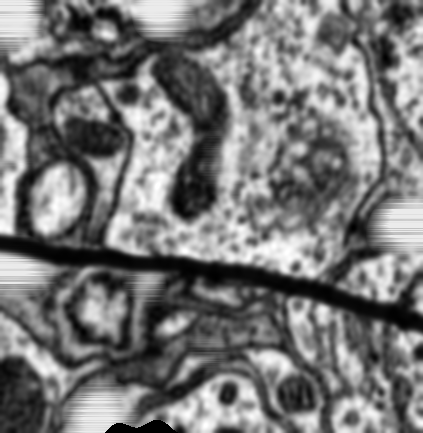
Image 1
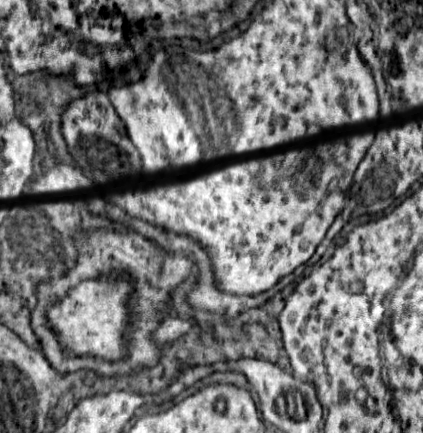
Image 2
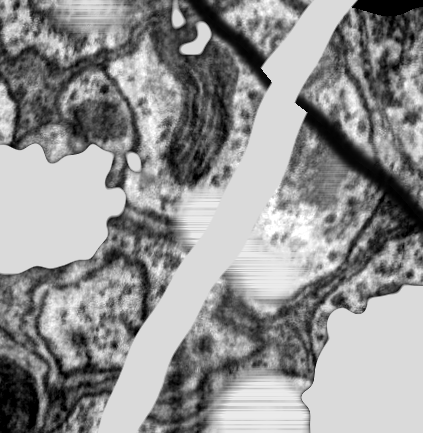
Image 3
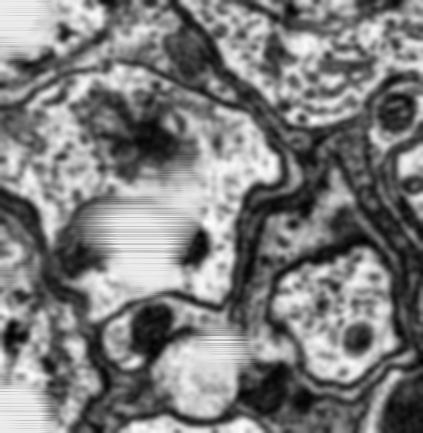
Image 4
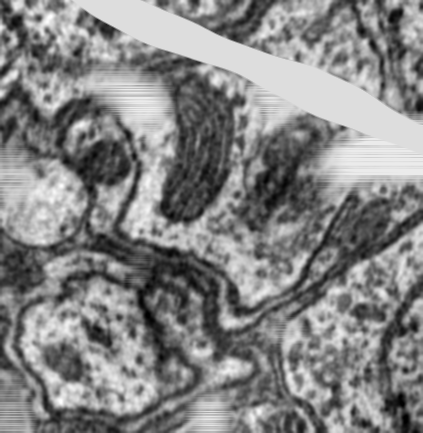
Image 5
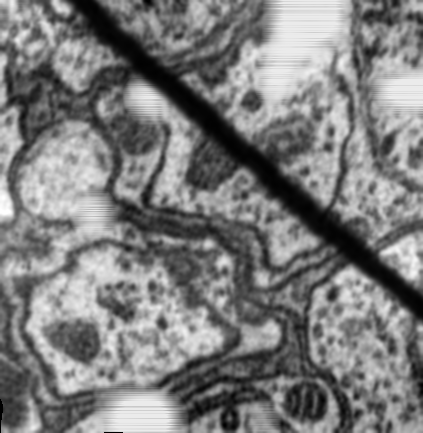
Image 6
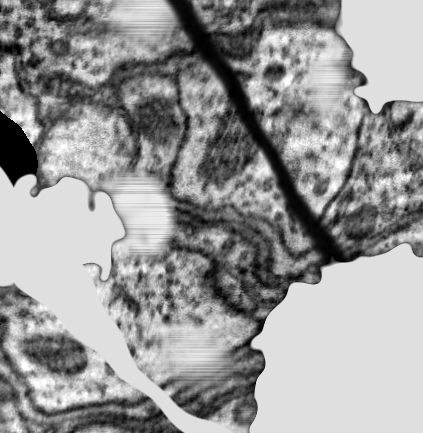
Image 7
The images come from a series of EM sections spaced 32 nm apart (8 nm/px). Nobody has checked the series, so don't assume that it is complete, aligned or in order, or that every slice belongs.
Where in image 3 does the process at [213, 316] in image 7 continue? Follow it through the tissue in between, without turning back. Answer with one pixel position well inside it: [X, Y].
[102, 322]

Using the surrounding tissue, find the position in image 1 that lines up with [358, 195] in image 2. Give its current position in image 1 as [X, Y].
[358, 232]

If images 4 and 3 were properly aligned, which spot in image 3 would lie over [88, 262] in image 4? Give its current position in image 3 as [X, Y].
[169, 61]

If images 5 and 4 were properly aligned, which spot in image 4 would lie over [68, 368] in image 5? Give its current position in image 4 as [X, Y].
[363, 336]

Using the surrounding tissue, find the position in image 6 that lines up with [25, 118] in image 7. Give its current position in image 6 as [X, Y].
[5, 133]

